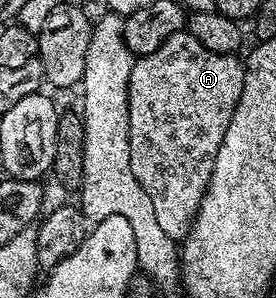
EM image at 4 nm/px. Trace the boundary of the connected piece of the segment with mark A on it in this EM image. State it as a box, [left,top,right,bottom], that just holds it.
[128,30,246,241]

